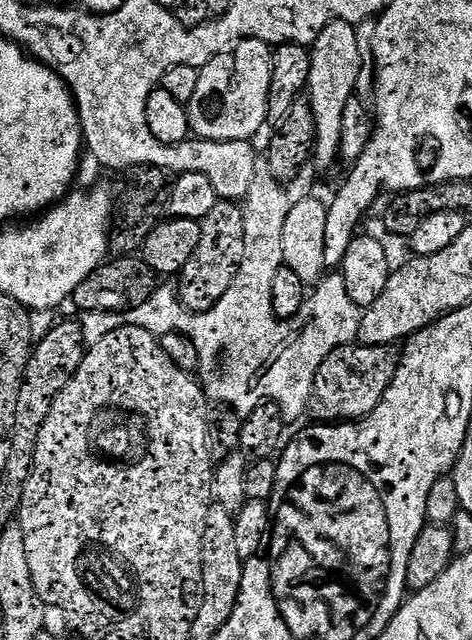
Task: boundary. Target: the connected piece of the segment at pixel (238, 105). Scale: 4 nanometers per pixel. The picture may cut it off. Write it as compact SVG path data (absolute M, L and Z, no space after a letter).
M239 38L215 59L209 59L199 70L196 93L188 104L191 132L197 138L211 139L217 143L253 140L253 135L268 122L266 110L271 58L271 44L259 39Z

